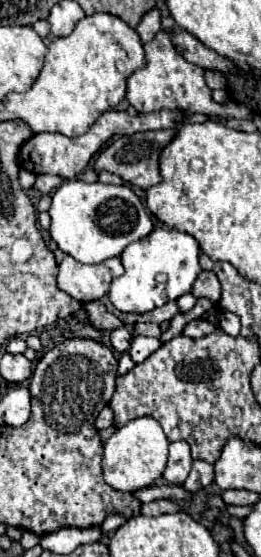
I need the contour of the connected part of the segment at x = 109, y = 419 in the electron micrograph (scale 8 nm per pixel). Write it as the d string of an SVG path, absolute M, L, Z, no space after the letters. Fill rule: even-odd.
M105 407L105 409L97 415L97 419L95 419L95 427L101 431L101 429L111 427L111 425L113 425L113 411L111 411L109 407Z

